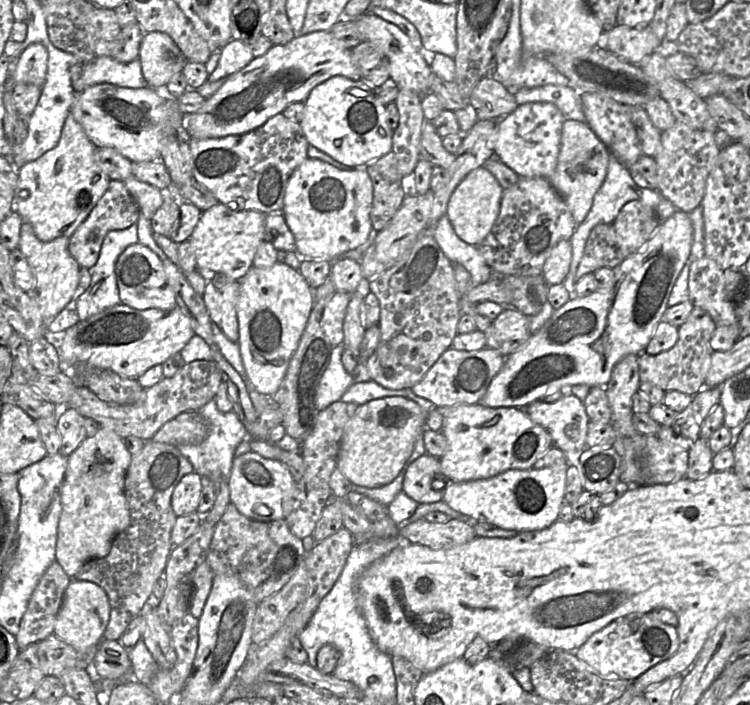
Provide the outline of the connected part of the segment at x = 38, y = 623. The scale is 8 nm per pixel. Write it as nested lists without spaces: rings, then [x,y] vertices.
[[[53,562],[42,575],[15,636],[19,650],[40,642],[54,633],[58,611],[71,578],[60,564]]]

